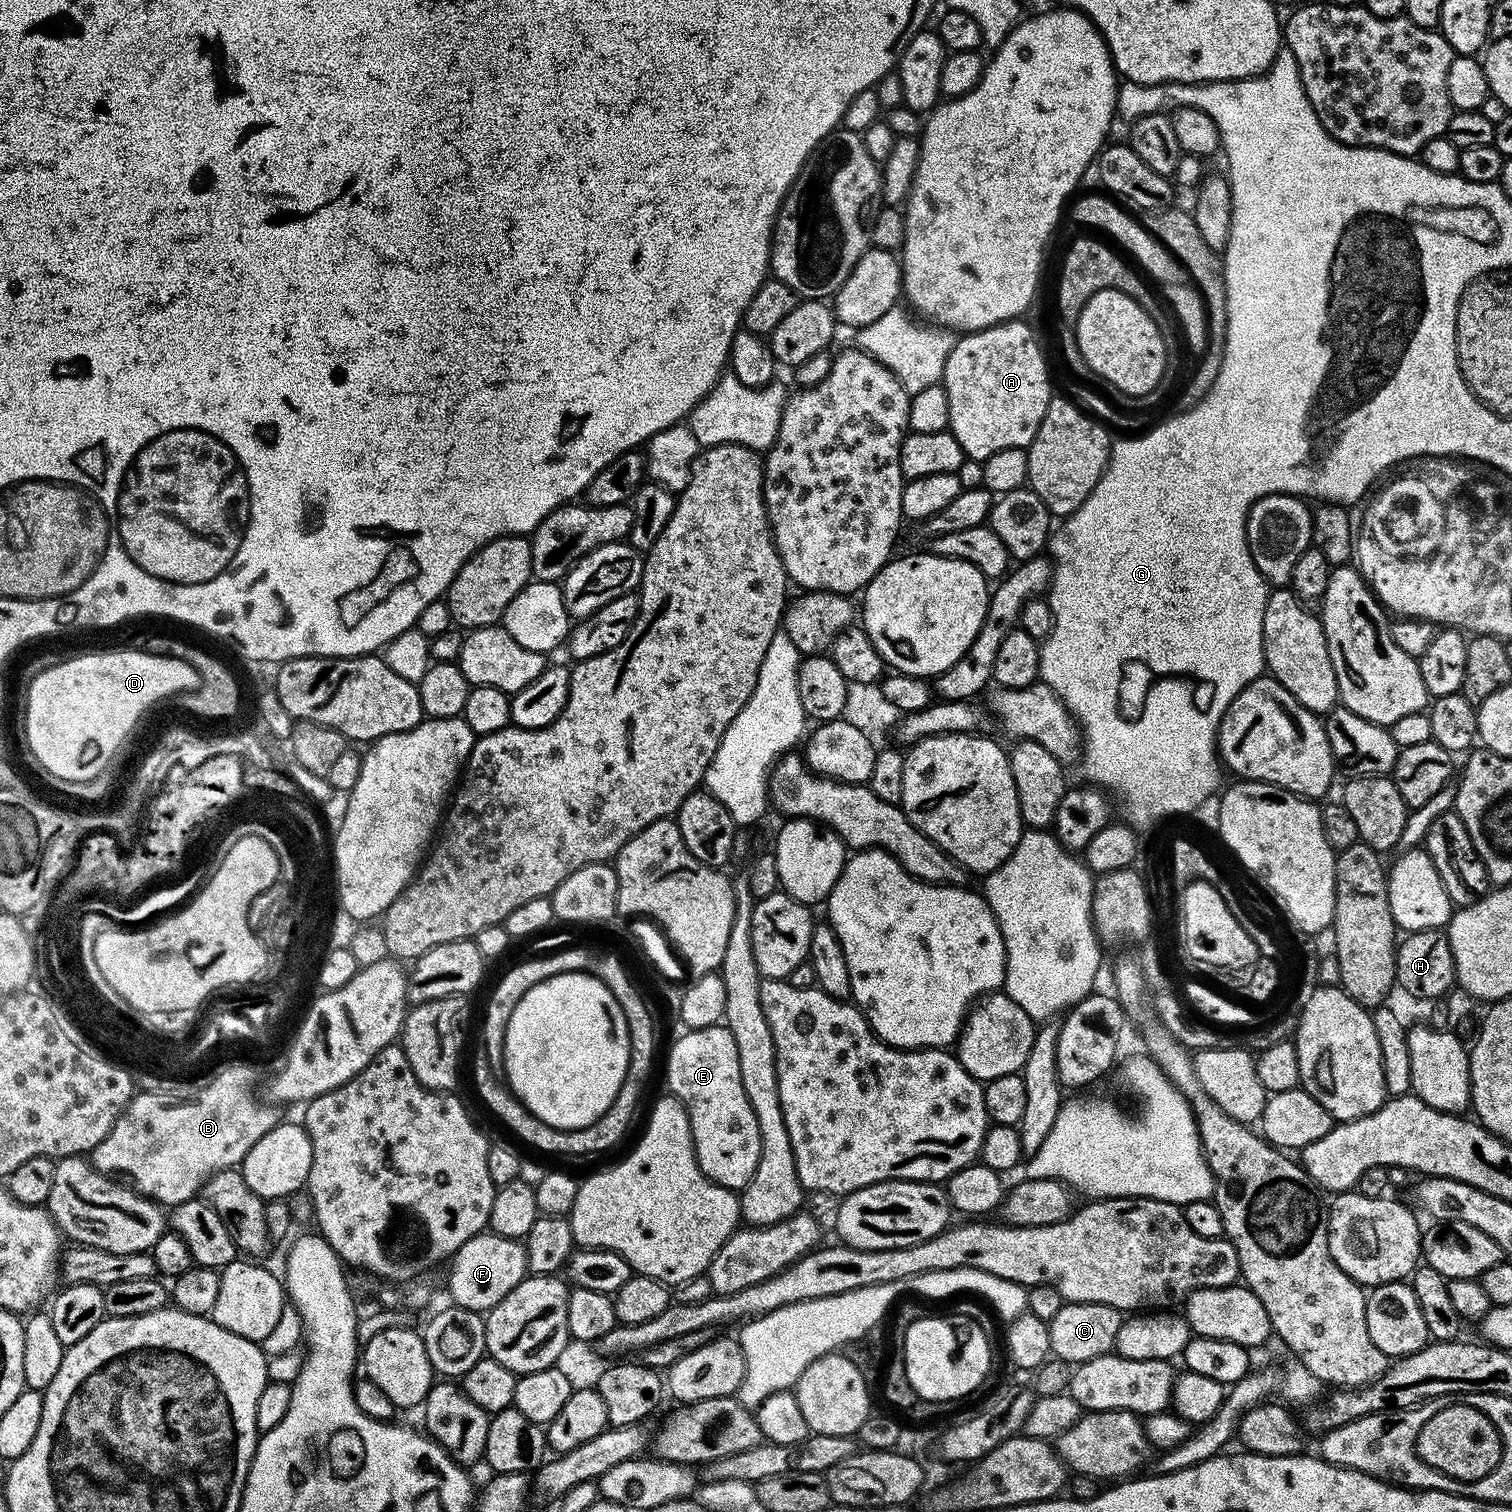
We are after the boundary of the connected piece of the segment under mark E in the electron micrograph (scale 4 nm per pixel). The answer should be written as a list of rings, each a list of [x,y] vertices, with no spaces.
[[[723,1026],[693,1028],[668,1052],[668,1088],[686,1110],[696,1161],[714,1183],[723,1188],[743,1190],[754,1178],[760,1157],[758,1118],[750,1110],[746,1090],[742,1090],[742,1074],[738,1074],[738,1058],[734,1050],[734,1034]]]

